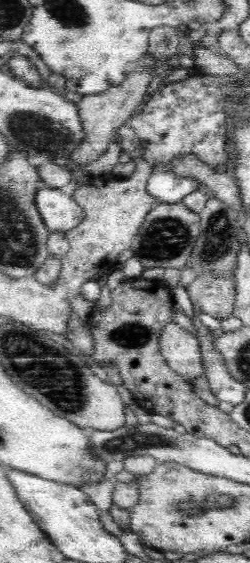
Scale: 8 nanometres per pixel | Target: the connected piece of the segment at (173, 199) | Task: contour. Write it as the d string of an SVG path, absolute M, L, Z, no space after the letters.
M157 167L148 179L146 190L157 203L177 203L198 187L194 177L173 175L167 169Z

